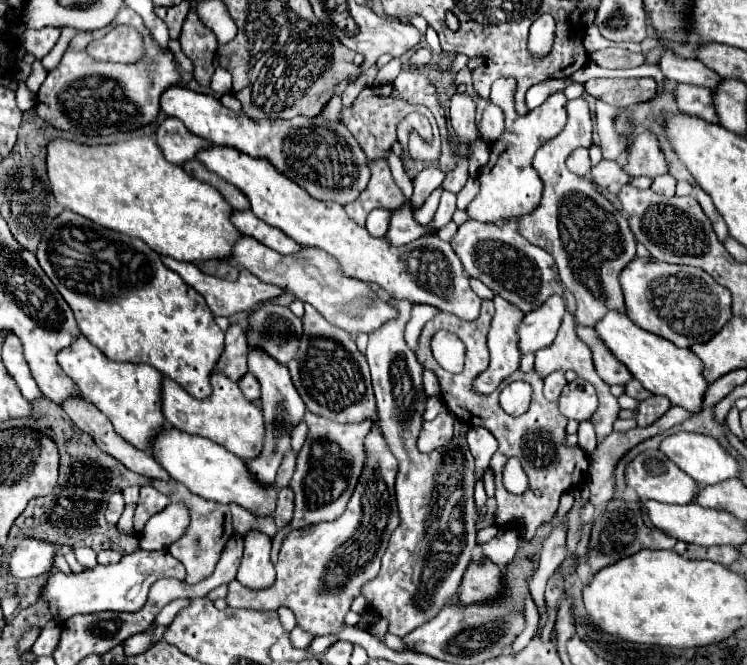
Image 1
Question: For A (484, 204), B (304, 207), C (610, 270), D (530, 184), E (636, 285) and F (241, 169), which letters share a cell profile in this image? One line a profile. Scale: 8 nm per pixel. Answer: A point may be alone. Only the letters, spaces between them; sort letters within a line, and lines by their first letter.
A D
B F
C
E

